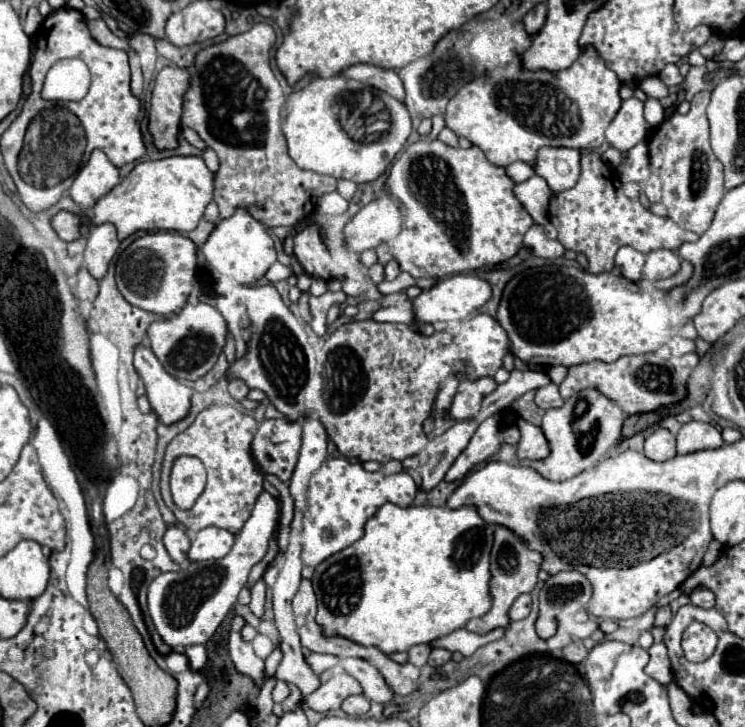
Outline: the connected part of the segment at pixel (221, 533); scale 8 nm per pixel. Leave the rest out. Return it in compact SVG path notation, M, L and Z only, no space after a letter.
M206 527L198 531L188 557L190 561L206 561L206 559L222 559L234 545L234 535L220 527Z

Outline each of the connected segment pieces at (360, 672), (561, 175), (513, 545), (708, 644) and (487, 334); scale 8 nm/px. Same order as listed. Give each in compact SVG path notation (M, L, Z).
M340 657L340 665L346 673L350 673L352 677L356 677L364 689L364 695L370 701L376 703L388 703L392 699L392 691L386 685L384 677L380 675L380 671L376 671L376 667L372 667L368 661L364 659L354 659L354 657Z
M544 147L536 159L536 175L544 177L554 193L570 189L580 177L580 151L568 147Z
M496 525L494 529L494 547L492 547L492 557L490 557L490 573L492 573L492 609L478 619L472 619L466 629L474 633L488 633L494 627L508 627L508 609L514 603L514 599L522 593L530 593L536 583L538 583L538 571L542 565L542 555L538 551L532 551L524 539L520 539L514 531L508 531L508 527Z
M694 621L686 631L684 631L684 655L688 661L706 661L718 643L718 637L712 629L704 627L702 623Z
M478 313L460 323L448 323L444 331L454 335L452 341L444 345L446 361L480 361L480 375L494 375L502 367L504 355L512 353L512 345L506 331L500 327L500 323L494 317L486 313Z

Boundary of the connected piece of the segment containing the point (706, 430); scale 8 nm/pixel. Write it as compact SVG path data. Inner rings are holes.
M700 421L684 423L676 435L676 447L680 455L702 451L702 449L716 449L722 445L724 441L720 431L710 423L700 423Z

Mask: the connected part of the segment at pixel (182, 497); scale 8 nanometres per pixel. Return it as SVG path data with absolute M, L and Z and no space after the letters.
M178 457L170 475L170 489L174 503L180 509L192 509L202 495L202 463L196 457Z

